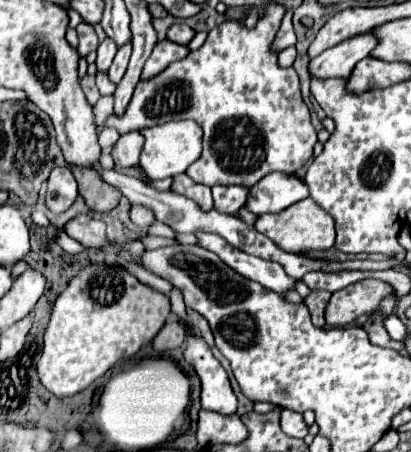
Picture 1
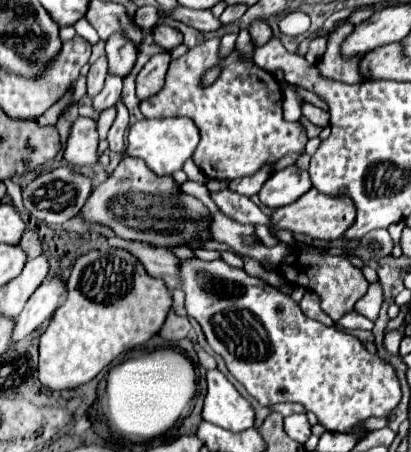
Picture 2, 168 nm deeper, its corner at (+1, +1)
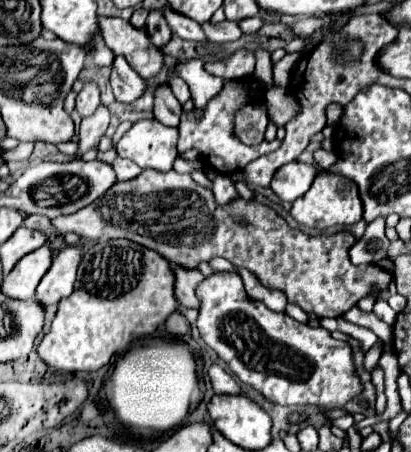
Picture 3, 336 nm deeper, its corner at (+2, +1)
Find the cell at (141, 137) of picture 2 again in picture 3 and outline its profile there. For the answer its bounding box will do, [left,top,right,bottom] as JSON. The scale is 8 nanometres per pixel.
[117,120,179,172]

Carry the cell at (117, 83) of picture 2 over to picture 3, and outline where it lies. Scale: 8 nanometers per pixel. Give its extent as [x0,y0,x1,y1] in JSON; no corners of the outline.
[79,104,111,156]

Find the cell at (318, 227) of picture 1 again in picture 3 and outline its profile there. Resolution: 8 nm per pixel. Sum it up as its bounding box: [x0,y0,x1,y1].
[291,172,363,230]

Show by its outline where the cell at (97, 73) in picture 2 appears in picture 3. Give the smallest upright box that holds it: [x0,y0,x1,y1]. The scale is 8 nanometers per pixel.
[75,82,99,118]

